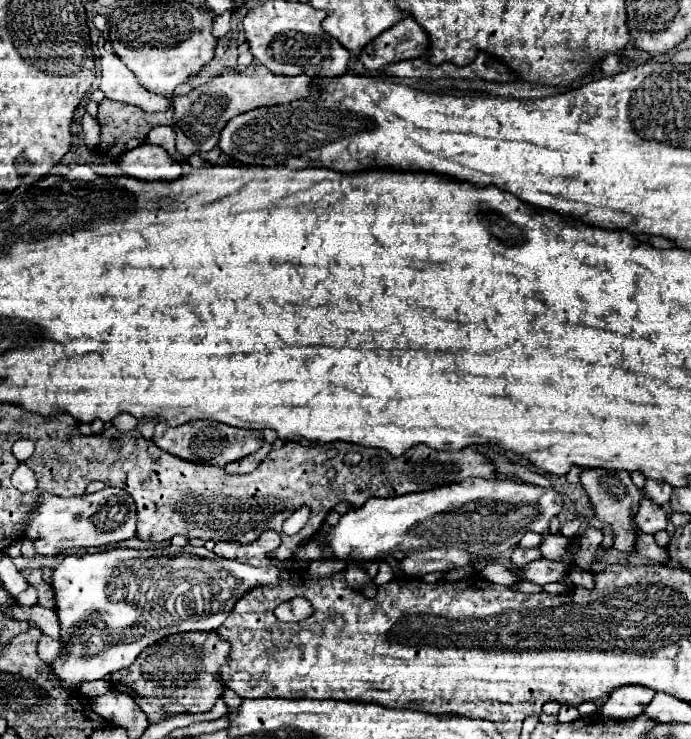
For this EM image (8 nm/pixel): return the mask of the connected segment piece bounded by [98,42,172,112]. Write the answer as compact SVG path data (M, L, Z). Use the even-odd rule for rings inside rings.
M98 42L98 60L100 60L100 88L110 100L126 102L140 106L146 112L164 112L170 108L170 100L154 92L148 92L140 86L136 76L120 62L114 52L104 50L104 42Z

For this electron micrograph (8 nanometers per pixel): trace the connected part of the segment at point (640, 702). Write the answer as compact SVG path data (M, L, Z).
M640 686L616 688L616 692L610 692L608 702L602 704L602 714L616 720L636 718L644 712L644 706L652 700L654 694L656 692L652 692L652 688L640 688Z

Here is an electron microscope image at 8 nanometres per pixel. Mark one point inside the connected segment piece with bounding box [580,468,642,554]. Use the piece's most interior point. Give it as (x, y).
(615, 499)

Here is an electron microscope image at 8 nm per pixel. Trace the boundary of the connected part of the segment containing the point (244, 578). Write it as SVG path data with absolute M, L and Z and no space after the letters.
M172 544L148 550L112 548L94 554L86 552L82 556L68 554L50 574L50 586L62 630L62 656L48 662L48 668L70 694L80 694L82 682L100 680L116 670L128 668L128 664L132 664L146 646L164 636L176 632L216 630L226 620L230 608L234 608L234 604L240 600L240 594L260 584L280 584L280 572L282 568L276 566L252 568L236 560L218 558L206 548L178 548Z

